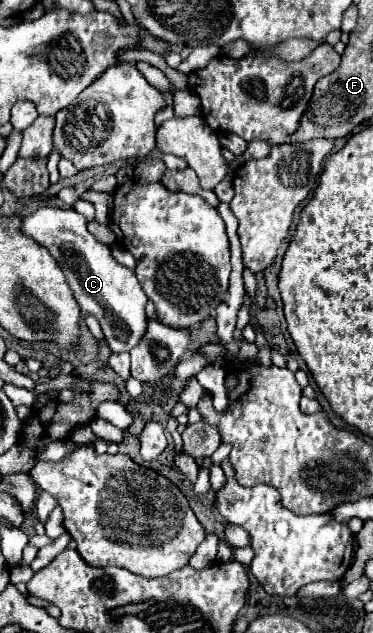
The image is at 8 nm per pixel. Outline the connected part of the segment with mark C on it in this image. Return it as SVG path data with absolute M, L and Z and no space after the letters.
M43 206L33 214L25 216L23 232L41 246L45 246L57 260L57 264L63 268L63 274L73 290L77 304L83 312L89 312L99 320L109 348L115 352L129 352L135 342L141 340L147 328L147 296L135 272L121 266L111 256L111 248L107 244L97 242L87 232L87 220L77 220L77 212L73 208L63 210Z

